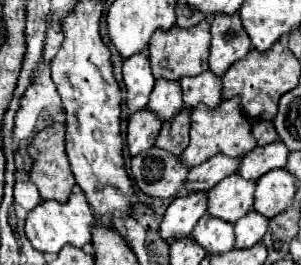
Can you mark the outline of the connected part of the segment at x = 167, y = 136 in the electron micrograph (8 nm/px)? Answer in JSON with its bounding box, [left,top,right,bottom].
[156,110,190,156]

